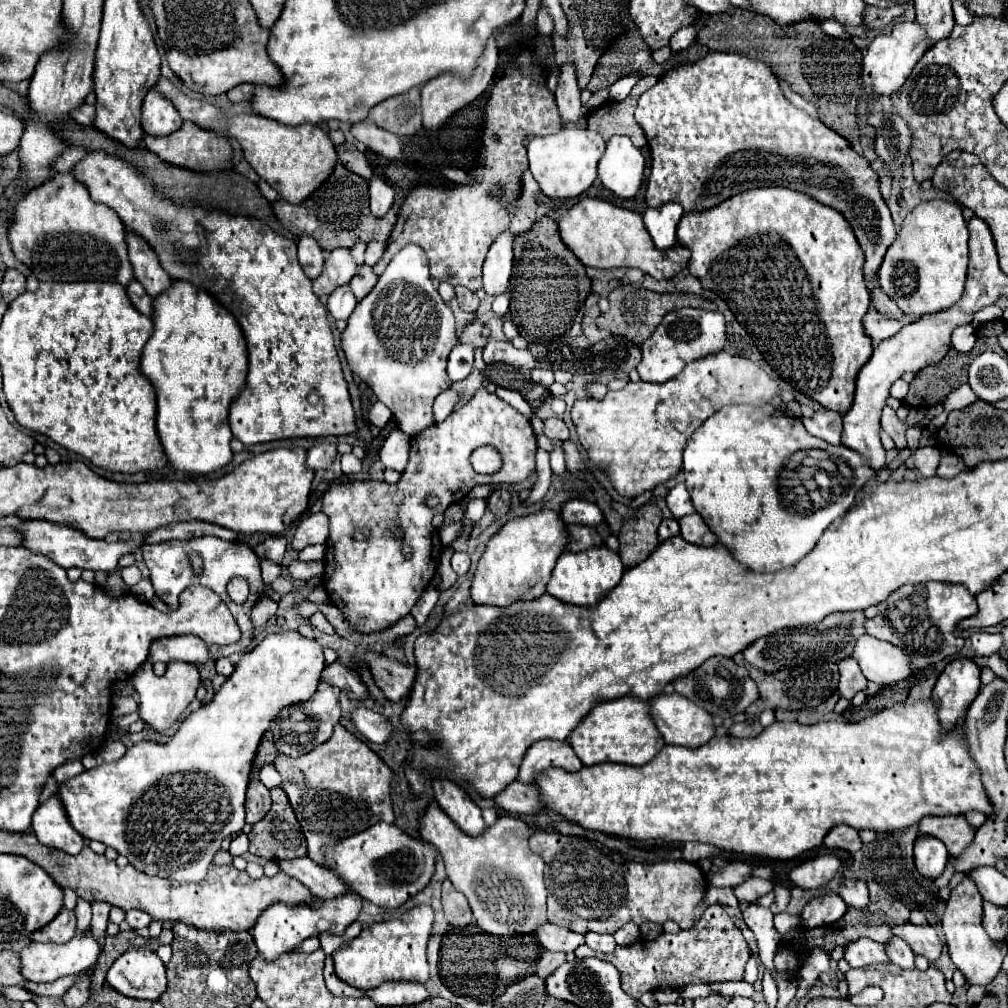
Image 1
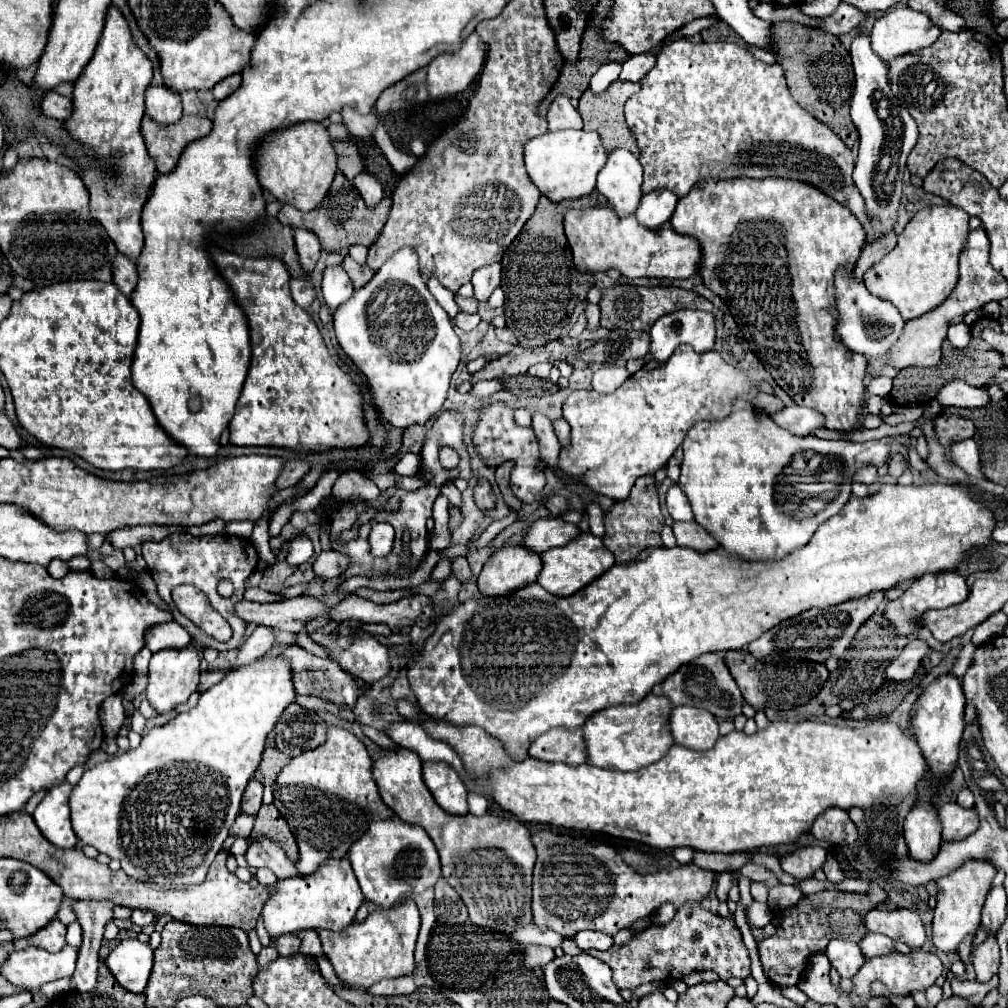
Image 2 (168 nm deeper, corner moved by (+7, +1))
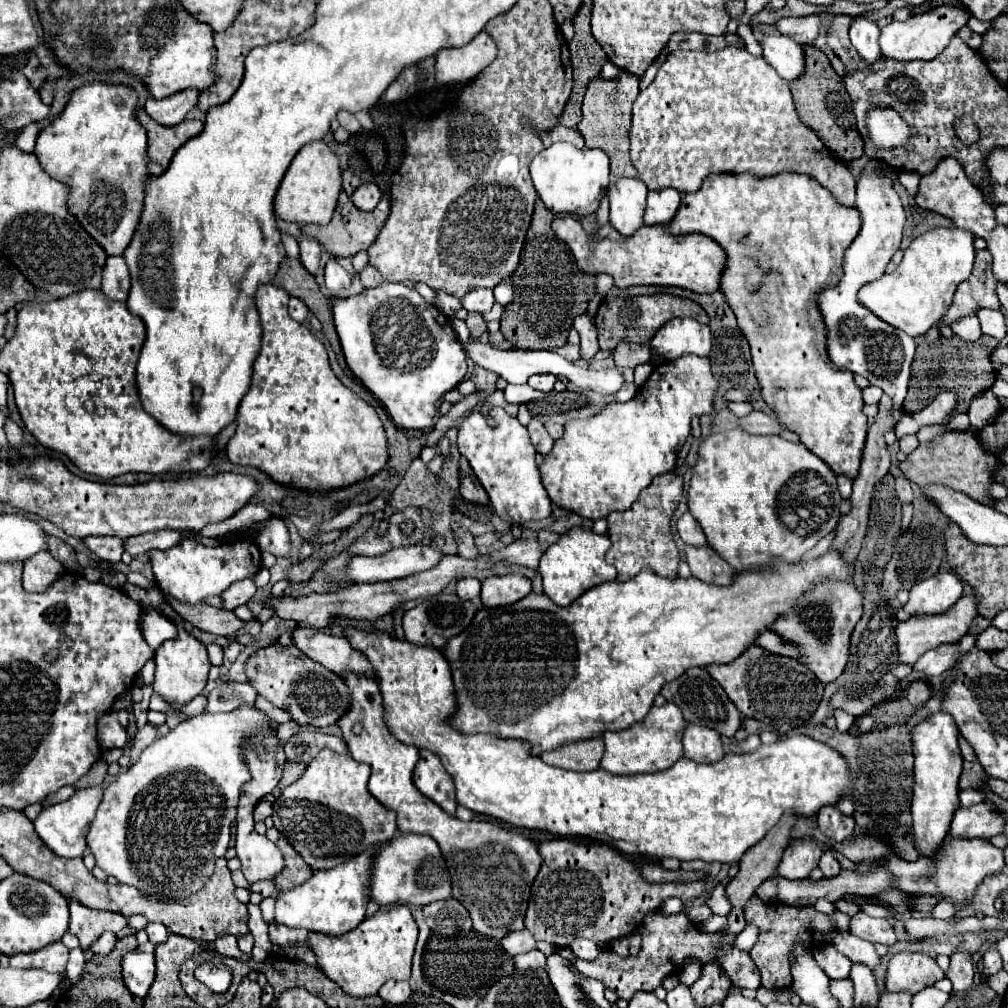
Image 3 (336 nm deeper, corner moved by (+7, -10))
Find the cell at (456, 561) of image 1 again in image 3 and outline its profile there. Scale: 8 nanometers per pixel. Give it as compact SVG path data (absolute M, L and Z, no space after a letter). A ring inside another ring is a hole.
M462 577L462 579L458 579L456 593L462 599L474 599L480 595L480 581L474 577Z

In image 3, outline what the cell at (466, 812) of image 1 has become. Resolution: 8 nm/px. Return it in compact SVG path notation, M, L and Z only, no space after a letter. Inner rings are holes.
M420 749L420 759L414 769L414 785L434 803L438 803L446 813L454 815L456 809L456 789L454 781L444 769L440 757L432 751Z

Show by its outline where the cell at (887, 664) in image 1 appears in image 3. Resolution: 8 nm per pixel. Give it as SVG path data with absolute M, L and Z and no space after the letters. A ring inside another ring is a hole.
M940 645L936 649L926 651L918 663L912 667L914 671L924 671L926 675L942 675L950 671L960 657L960 645Z

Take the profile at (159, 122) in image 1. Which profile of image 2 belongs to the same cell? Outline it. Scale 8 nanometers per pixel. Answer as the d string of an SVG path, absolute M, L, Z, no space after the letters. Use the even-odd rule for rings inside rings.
M148 86L146 90L146 116L158 124L174 124L182 118L182 104L180 104L180 96L176 92L170 92L166 86Z

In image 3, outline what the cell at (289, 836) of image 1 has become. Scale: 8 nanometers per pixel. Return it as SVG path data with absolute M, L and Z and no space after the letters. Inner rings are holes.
M270 827L266 831L266 837L278 847L282 849L282 855L284 855L284 871L274 879L276 887L280 891L286 891L286 889L294 889L296 885L302 885L304 881L308 881L312 877L312 869L310 865L304 863L304 859L292 849L292 845L282 837L282 833L276 829L276 827Z

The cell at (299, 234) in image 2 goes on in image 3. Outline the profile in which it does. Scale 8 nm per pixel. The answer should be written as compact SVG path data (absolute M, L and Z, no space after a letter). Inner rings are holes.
M312 239L300 241L300 261L308 269L308 273L316 275L318 265L320 265L320 245Z

